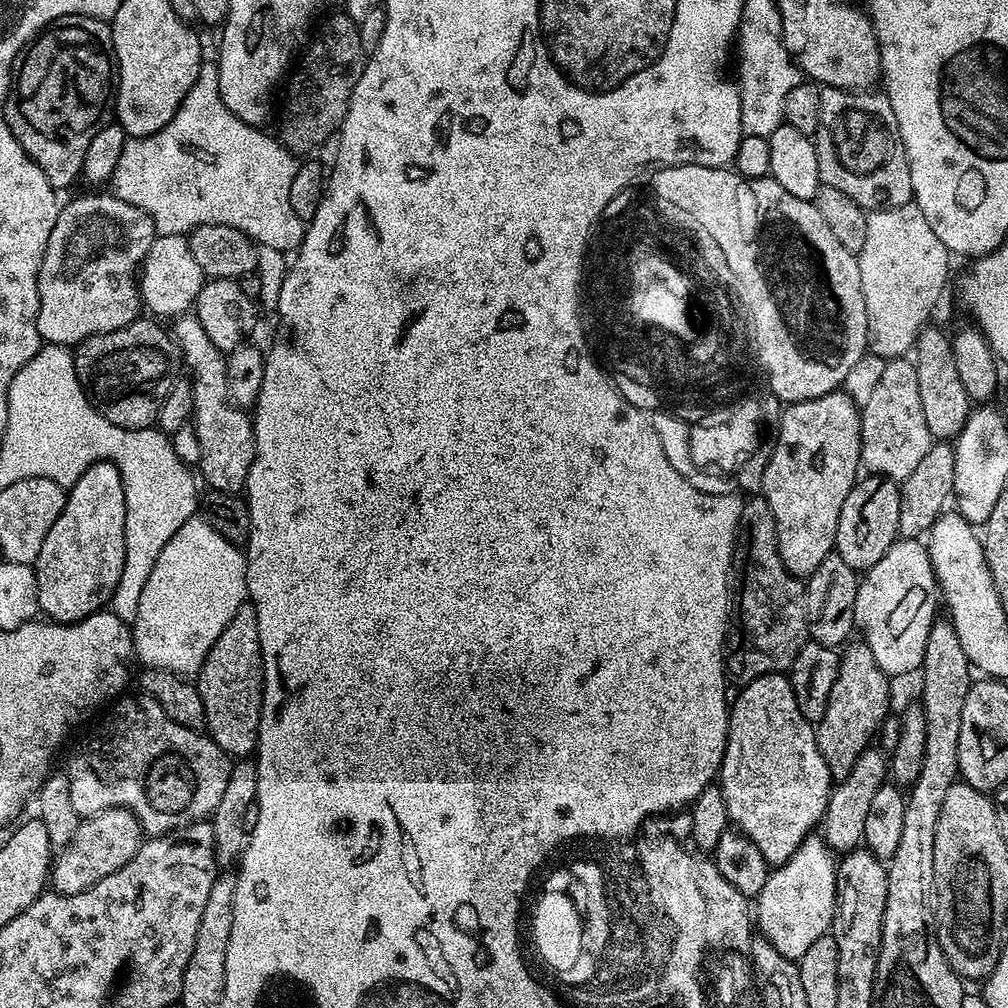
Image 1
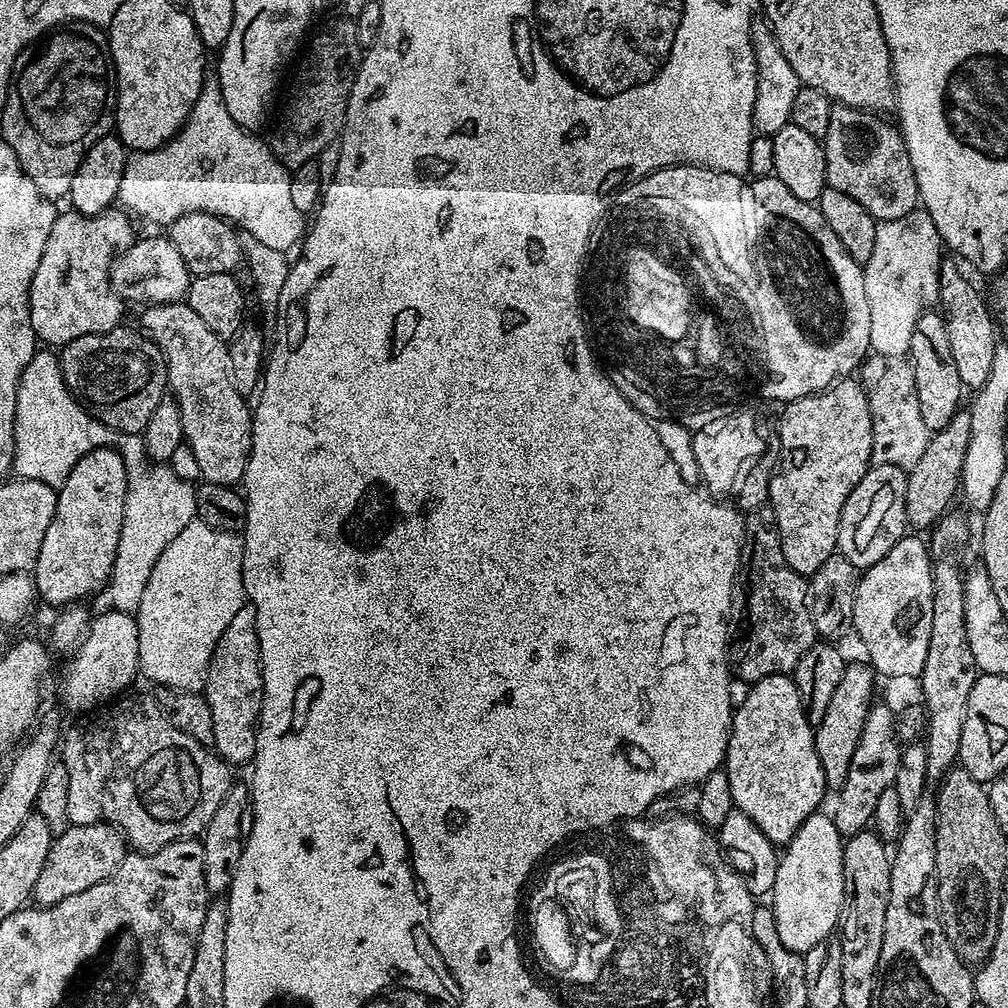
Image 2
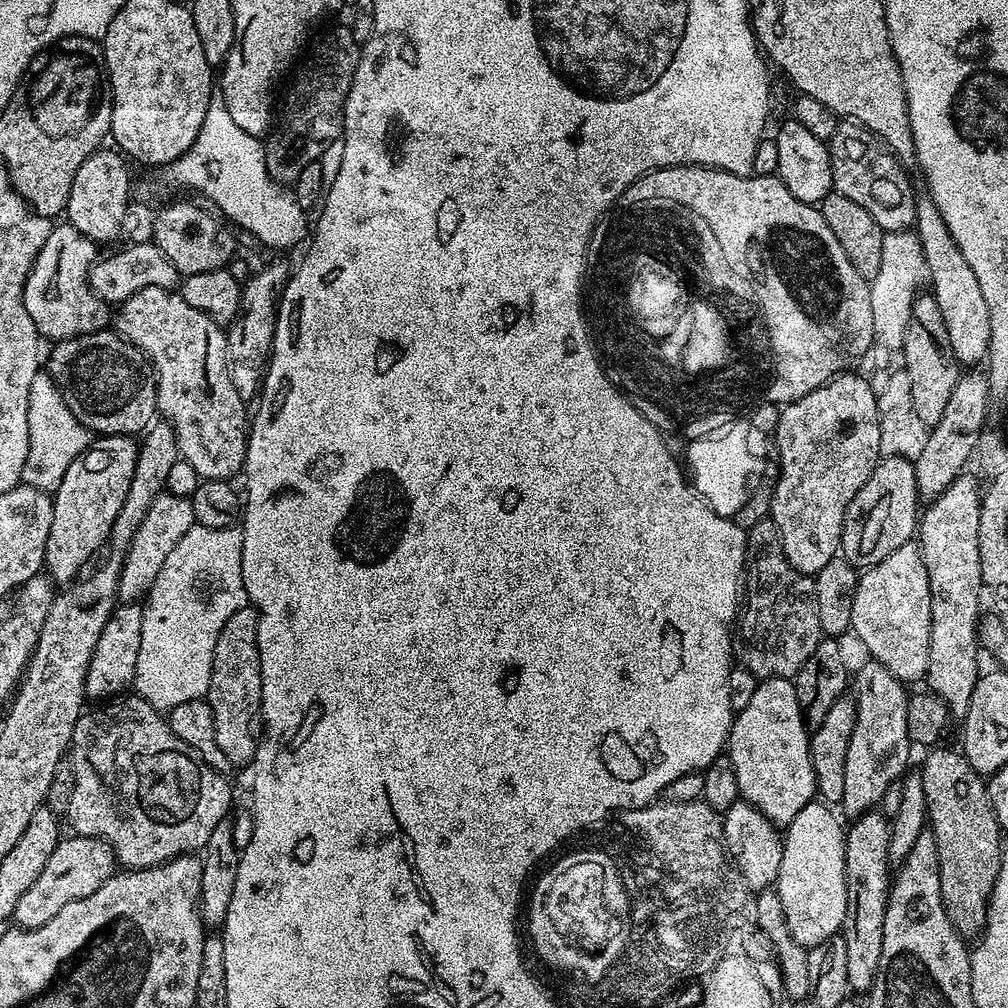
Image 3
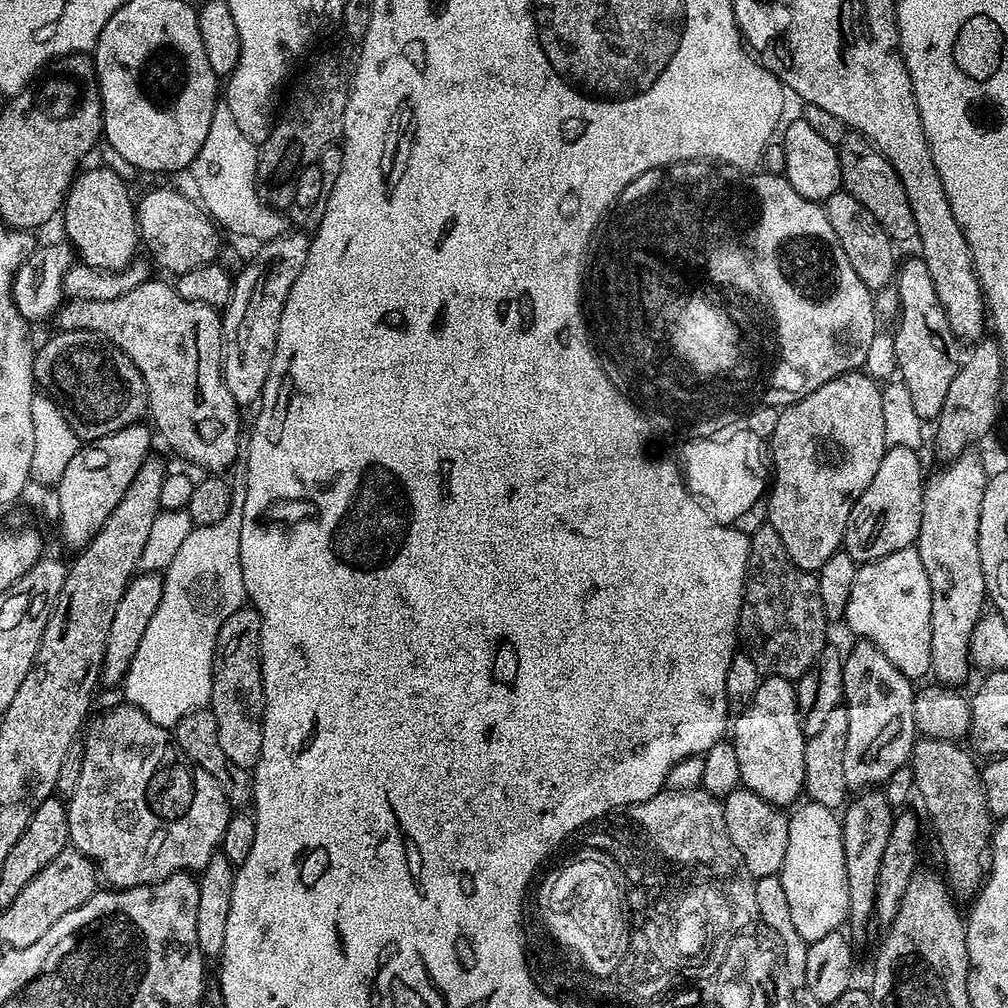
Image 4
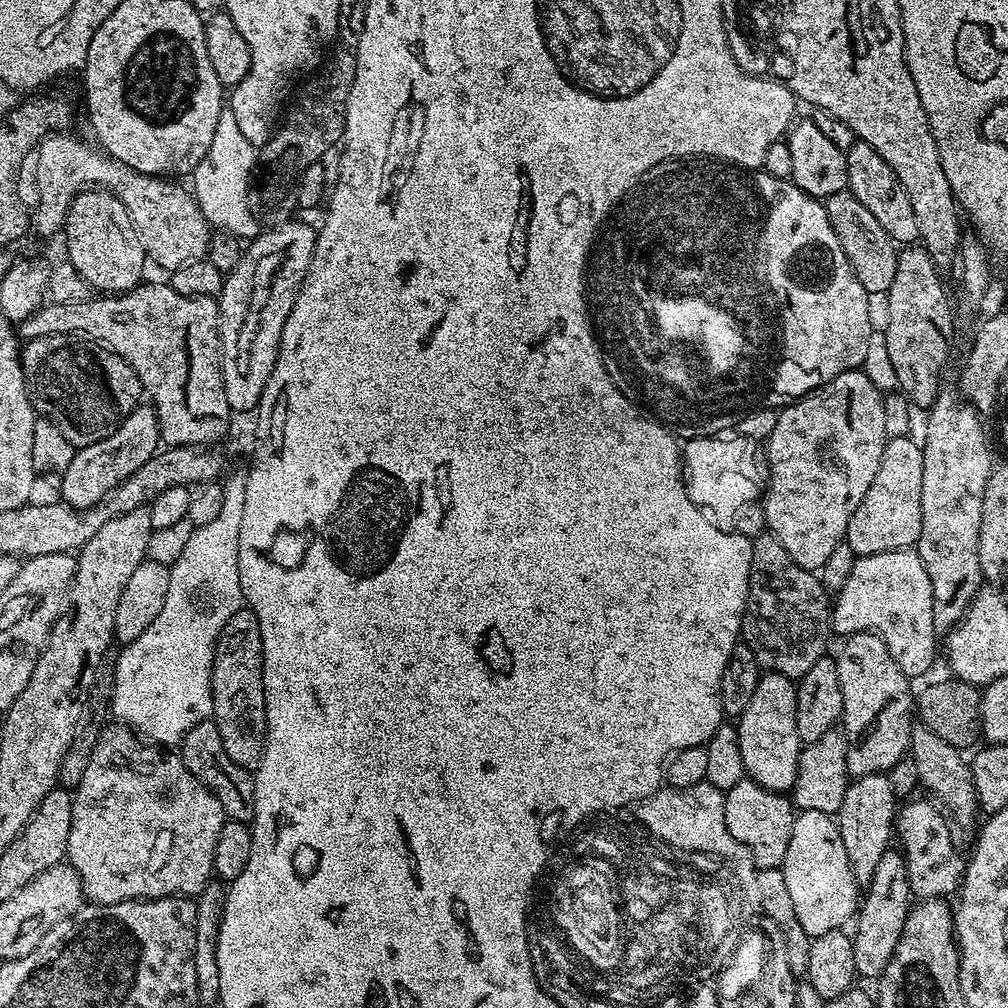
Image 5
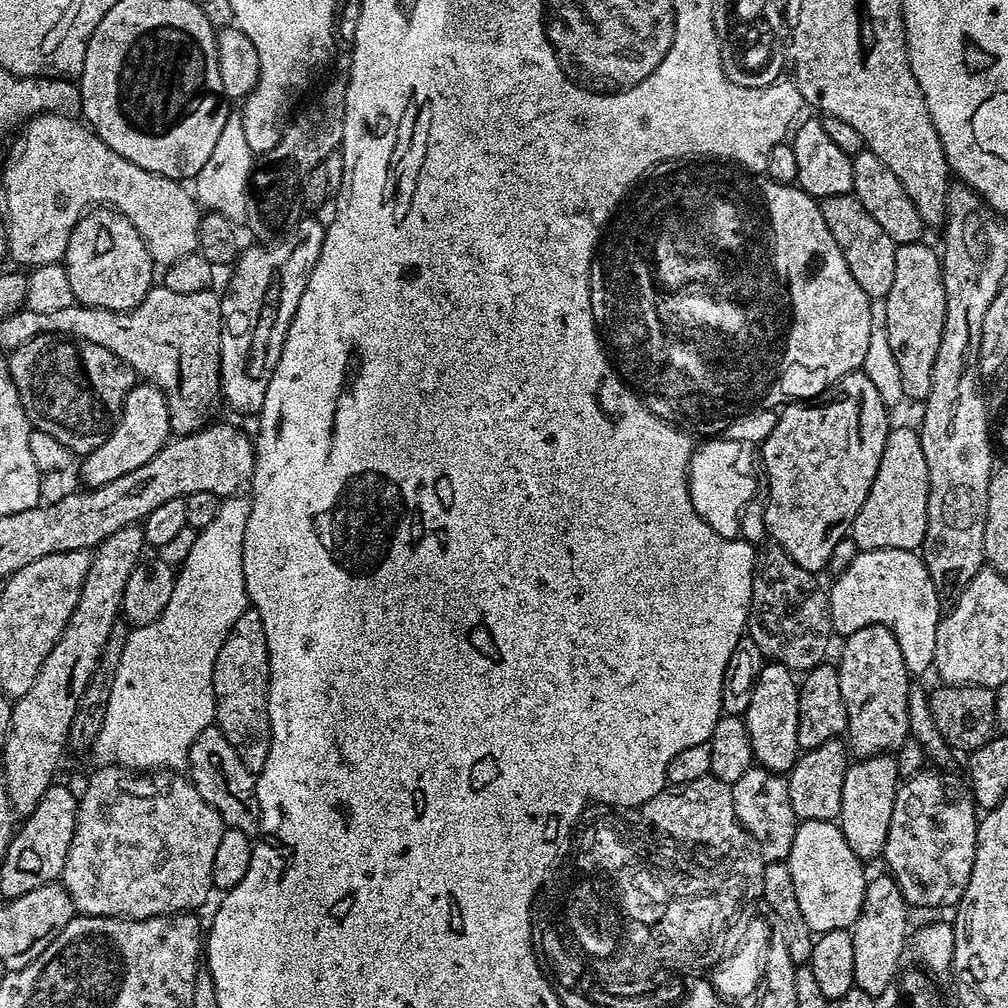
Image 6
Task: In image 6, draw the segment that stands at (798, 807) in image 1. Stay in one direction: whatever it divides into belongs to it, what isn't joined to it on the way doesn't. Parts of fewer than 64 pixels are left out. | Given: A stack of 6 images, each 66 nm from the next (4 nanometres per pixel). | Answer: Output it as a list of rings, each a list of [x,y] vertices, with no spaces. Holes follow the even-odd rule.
[[[765,663],[760,669],[750,706],[743,714],[743,722],[750,734],[752,759],[767,772],[787,774],[796,765],[802,749],[798,742],[798,698],[800,685],[797,677],[781,664]]]

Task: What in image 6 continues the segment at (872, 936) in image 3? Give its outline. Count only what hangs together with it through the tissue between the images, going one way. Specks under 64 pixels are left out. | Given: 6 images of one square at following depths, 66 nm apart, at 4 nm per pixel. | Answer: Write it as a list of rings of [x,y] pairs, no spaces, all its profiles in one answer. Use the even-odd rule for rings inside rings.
[[[895,755],[866,756],[849,763],[846,782],[842,782],[842,806],[838,823],[846,838],[846,846],[858,859],[879,861],[890,834],[890,814],[894,814],[896,789],[902,778],[898,774]]]

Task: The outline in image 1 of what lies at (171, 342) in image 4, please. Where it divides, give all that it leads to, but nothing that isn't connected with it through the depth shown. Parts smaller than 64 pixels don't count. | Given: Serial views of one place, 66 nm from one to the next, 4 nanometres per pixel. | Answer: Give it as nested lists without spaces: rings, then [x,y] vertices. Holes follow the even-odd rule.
[[[185,314],[175,324],[174,336],[182,353],[183,363],[192,371],[190,379],[194,402],[191,423],[202,446],[199,475],[202,480],[204,475],[211,491],[243,493],[244,483],[247,480],[249,483],[254,472],[252,463],[256,457],[256,433],[253,421],[245,409],[234,403],[228,391],[225,353],[220,352],[214,342],[210,342],[210,338],[206,338],[206,330],[202,330],[195,315]]]

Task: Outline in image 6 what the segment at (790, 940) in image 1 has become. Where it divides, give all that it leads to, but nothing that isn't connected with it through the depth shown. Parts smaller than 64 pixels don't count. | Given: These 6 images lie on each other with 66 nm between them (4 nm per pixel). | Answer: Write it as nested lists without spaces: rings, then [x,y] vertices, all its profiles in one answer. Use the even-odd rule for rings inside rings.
[[[805,820],[797,823],[794,846],[790,846],[786,863],[790,870],[790,878],[794,878],[794,894],[798,897],[798,907],[802,909],[802,918],[806,918],[813,933],[851,929],[852,923],[856,921],[862,910],[864,891],[869,877],[864,876],[865,861],[858,859],[854,850],[846,846],[846,838],[842,834],[839,823],[831,820]]]

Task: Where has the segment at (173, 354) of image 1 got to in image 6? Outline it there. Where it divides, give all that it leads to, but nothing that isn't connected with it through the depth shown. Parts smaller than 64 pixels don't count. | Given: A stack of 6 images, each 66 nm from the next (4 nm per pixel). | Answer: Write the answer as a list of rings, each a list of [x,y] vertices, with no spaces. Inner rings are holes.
[[[39,336],[11,349],[7,362],[8,373],[33,429],[46,433],[73,454],[93,452],[98,446],[102,446],[102,442],[106,442],[120,419],[120,413],[124,411],[126,394],[138,383],[136,373],[129,364],[122,362],[122,358],[110,354],[110,350],[106,350],[101,344],[86,344],[71,338]]]

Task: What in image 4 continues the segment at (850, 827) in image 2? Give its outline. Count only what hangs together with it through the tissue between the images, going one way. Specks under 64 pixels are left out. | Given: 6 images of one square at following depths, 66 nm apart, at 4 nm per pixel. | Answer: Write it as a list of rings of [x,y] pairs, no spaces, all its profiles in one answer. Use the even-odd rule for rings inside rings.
[[[857,639],[856,645],[844,656],[842,686],[844,687],[843,707],[848,709],[850,731],[846,733],[846,751],[842,762],[849,793],[859,794],[865,790],[879,789],[894,774],[894,770],[905,767],[911,761],[912,747],[916,745],[918,733],[914,724],[914,684],[907,680],[894,662],[868,640]]]

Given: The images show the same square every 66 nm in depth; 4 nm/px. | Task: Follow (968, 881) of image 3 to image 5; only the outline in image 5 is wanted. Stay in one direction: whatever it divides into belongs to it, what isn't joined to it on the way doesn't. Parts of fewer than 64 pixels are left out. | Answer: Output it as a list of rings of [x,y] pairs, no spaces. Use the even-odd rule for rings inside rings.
[[[916,726],[912,729],[910,755],[914,766],[918,766],[920,788],[923,791],[928,791],[929,793],[925,793],[929,797],[939,801],[943,811],[957,825],[960,823],[964,828],[970,827],[975,822],[976,816],[978,817],[978,805],[974,790],[974,778],[972,777],[972,765],[966,759],[965,753],[934,734],[932,730],[923,726]]]

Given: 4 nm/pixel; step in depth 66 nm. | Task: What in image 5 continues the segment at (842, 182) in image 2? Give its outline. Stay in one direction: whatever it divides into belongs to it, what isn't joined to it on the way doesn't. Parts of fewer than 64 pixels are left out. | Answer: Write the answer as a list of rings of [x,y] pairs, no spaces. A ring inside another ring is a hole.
[[[857,140],[846,153],[846,170],[848,171],[847,191],[852,192],[854,198],[858,198],[858,202],[862,202],[862,206],[866,206],[870,214],[874,214],[874,218],[878,218],[882,230],[891,234],[897,245],[915,245],[920,235],[918,234],[918,222],[914,219],[914,209],[910,206],[910,198],[906,190],[902,190],[902,182],[894,178],[894,170],[886,166],[882,154],[878,154],[874,146]]]

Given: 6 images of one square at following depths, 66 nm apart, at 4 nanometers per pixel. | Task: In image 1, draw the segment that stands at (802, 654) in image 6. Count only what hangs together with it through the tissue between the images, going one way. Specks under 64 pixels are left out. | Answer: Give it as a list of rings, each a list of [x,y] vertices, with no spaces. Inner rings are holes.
[[[756,494],[744,500],[740,515],[740,529],[736,532],[736,554],[732,558],[734,569],[734,631],[726,648],[726,676],[736,686],[749,684],[754,678],[766,674],[787,673],[798,650],[809,643],[808,615],[804,605],[805,585],[797,577],[791,576],[778,554],[778,530],[774,522],[774,510]]]

